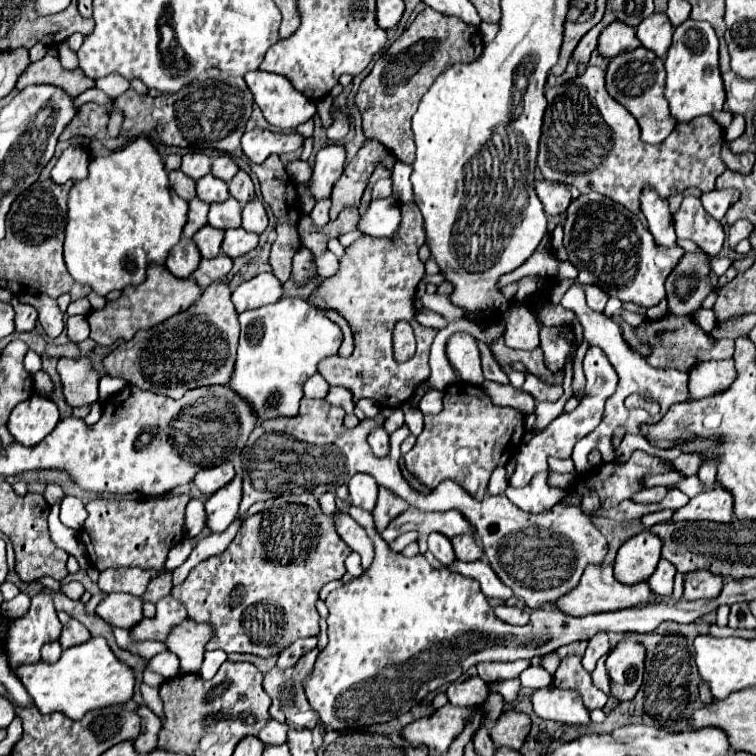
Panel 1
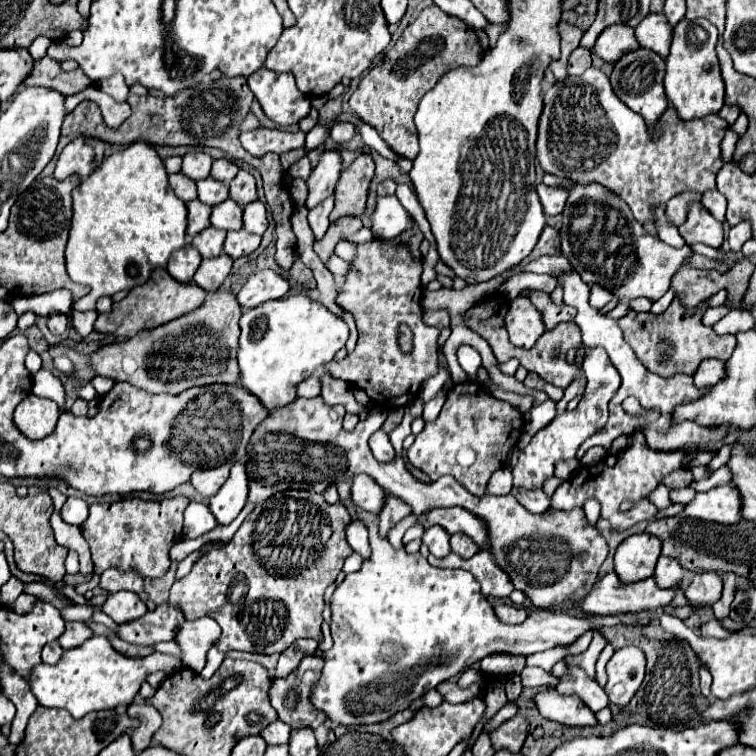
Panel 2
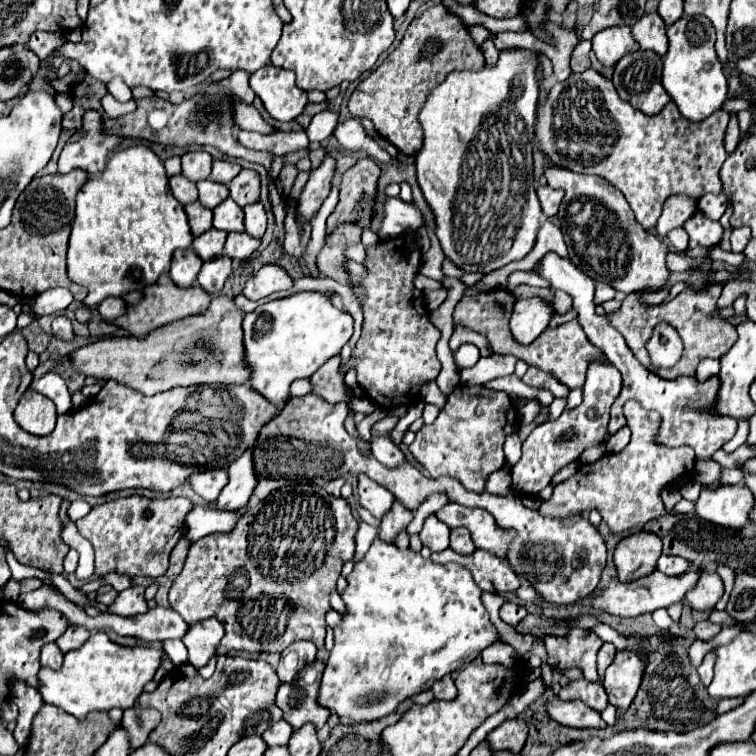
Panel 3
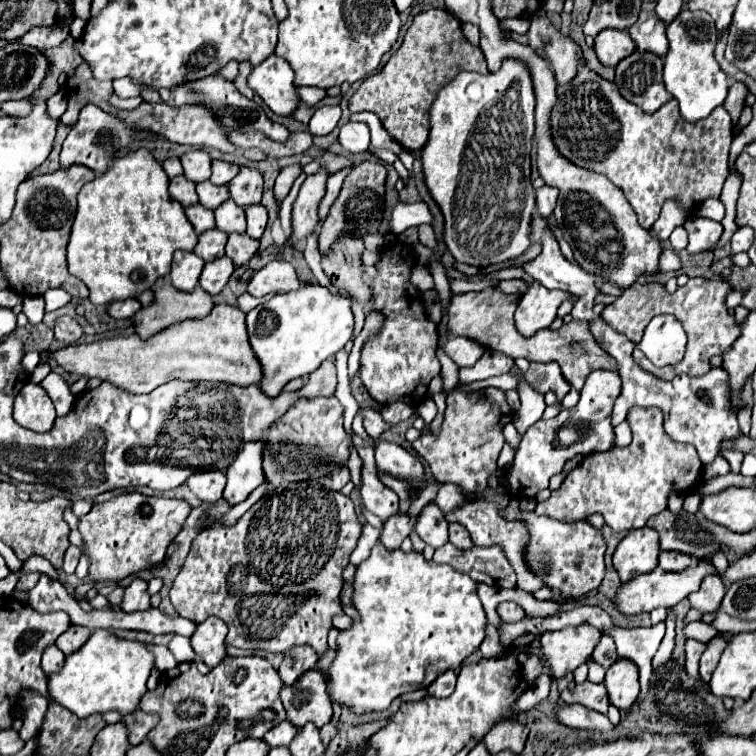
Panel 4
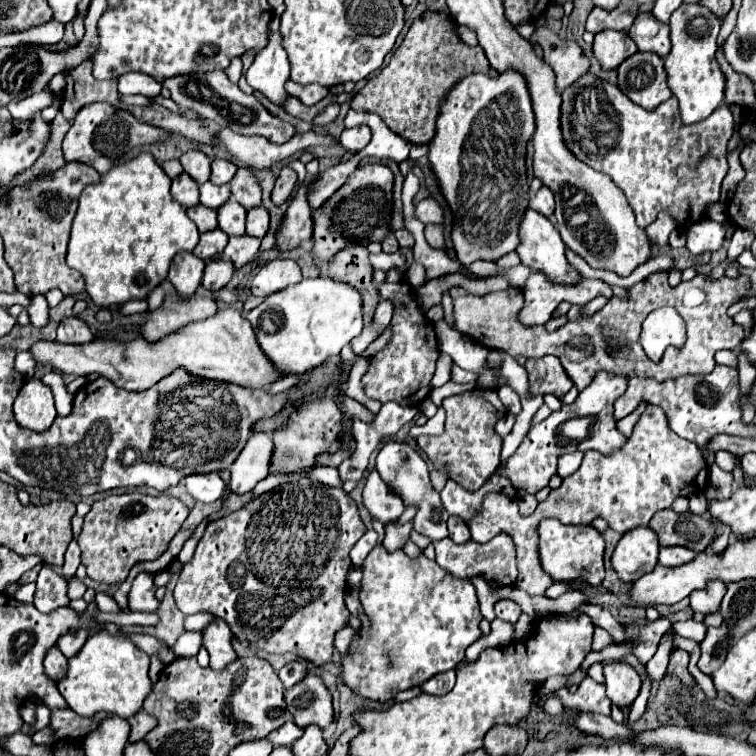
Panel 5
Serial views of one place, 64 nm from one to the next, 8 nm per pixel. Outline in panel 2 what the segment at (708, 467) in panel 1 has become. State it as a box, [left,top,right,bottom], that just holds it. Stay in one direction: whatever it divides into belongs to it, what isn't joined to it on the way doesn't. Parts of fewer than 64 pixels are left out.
[708,444,734,470]

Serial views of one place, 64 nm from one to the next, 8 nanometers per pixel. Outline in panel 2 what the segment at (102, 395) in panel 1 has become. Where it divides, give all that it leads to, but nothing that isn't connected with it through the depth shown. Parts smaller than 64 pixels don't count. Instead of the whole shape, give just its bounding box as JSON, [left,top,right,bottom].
[90,375,116,396]

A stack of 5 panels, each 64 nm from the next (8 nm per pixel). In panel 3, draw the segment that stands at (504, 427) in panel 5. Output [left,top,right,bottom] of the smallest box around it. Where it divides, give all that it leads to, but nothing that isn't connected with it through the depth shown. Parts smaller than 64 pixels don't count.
[503,433,522,467]

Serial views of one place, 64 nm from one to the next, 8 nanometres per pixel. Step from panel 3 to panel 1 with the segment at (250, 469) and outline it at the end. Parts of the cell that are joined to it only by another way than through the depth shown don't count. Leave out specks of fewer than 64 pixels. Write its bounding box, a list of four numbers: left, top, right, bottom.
[206,474,242,532]

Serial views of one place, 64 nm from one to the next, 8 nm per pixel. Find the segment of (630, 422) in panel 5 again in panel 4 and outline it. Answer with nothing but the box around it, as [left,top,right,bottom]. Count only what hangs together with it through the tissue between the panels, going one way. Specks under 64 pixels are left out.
[614,420,632,446]

